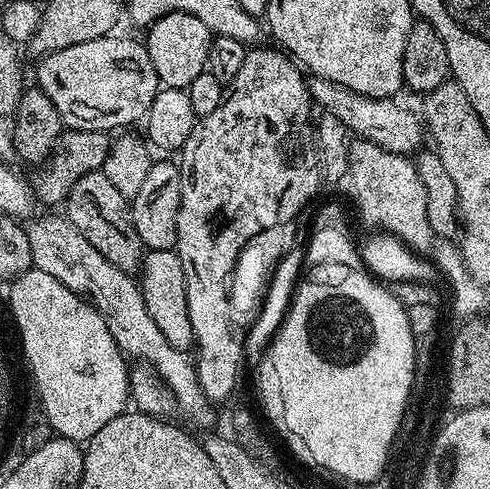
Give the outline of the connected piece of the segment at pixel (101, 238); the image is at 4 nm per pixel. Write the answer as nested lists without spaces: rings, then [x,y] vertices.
[[[103,170],[88,172],[71,187],[64,200],[64,215],[92,247],[120,270],[135,272],[143,260],[144,248],[134,229],[129,200],[121,195]]]

